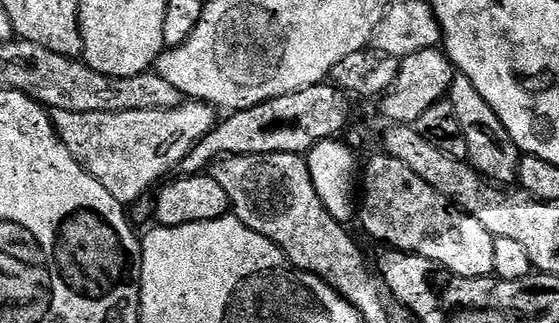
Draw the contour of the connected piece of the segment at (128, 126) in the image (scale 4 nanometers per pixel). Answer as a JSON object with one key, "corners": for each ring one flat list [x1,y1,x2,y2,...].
{"corners":[[184,102,170,110,134,110,133,112,71,112,55,110,52,124,70,154,84,167,120,204,131,206,145,195,147,188,155,189,165,179,167,172,176,172,190,150,218,123,217,109,210,104]]}

